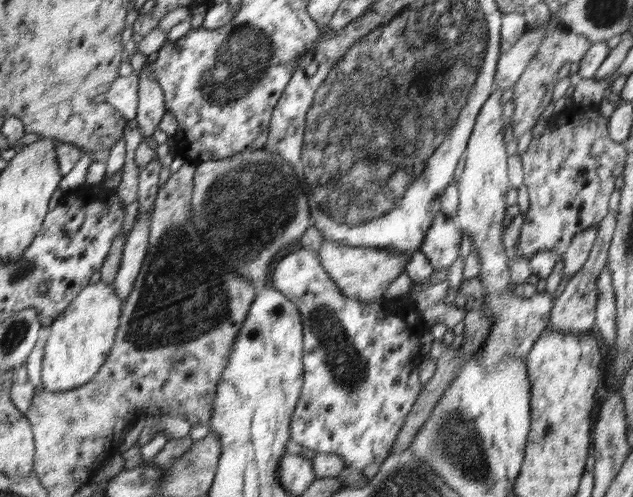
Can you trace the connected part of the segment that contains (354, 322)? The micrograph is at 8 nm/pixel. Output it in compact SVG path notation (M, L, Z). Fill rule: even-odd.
M292 249L290 253L286 253L276 267L272 268L270 273L272 282L270 285L274 289L280 290L292 303L296 304L298 311L301 313L303 325L303 351L302 351L302 364L304 364L304 383L302 383L302 391L300 391L300 399L296 403L296 409L292 413L292 421L290 421L290 439L294 443L299 443L302 447L313 449L317 453L328 453L338 455L345 459L348 469L355 469L362 472L368 465L374 463L380 465L385 461L389 455L392 444L399 434L400 428L406 421L406 416L412 410L416 398L420 395L423 385L420 383L418 366L422 362L424 355L420 352L420 339L422 333L418 335L416 327L412 329L412 333L406 333L406 321L400 313L400 309L392 303L387 303L384 297L375 299L374 301L358 301L352 297L344 297L344 293L340 293L340 289L336 287L336 283L332 281L331 277L326 273L326 270L320 263L320 259L316 252L309 251L308 249Z

